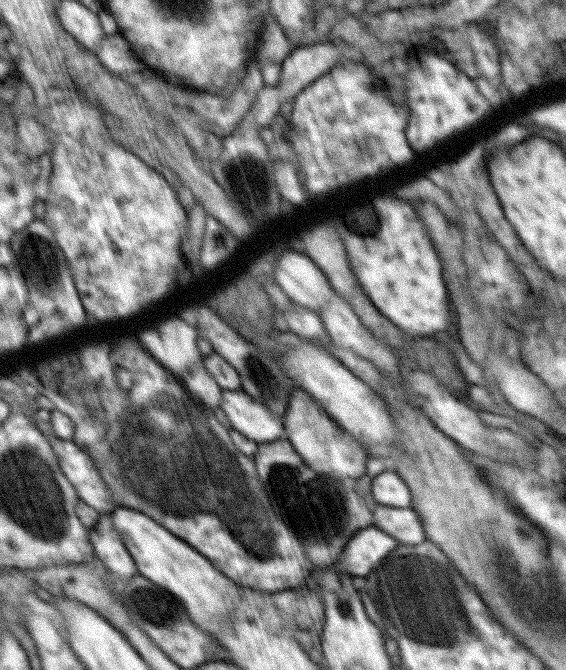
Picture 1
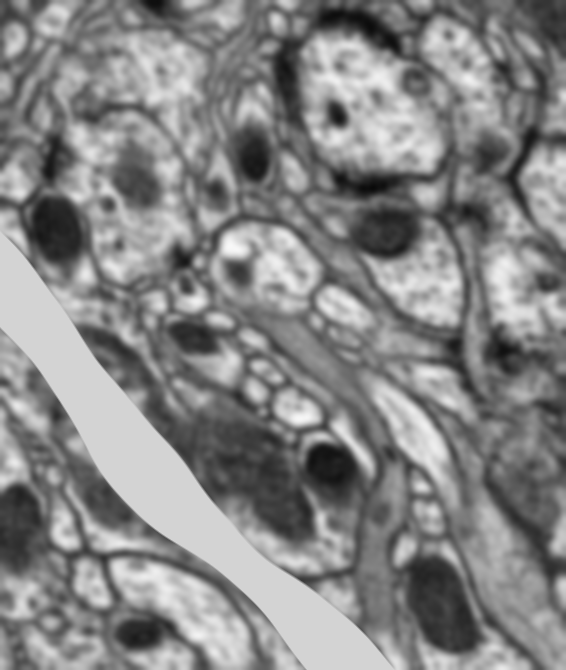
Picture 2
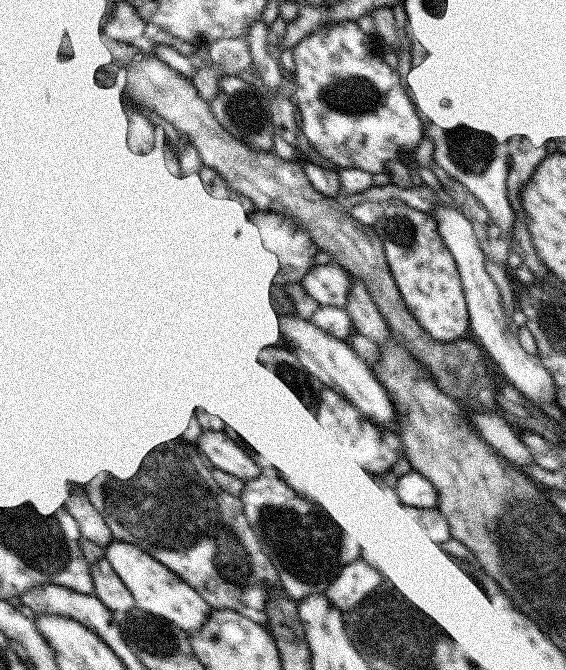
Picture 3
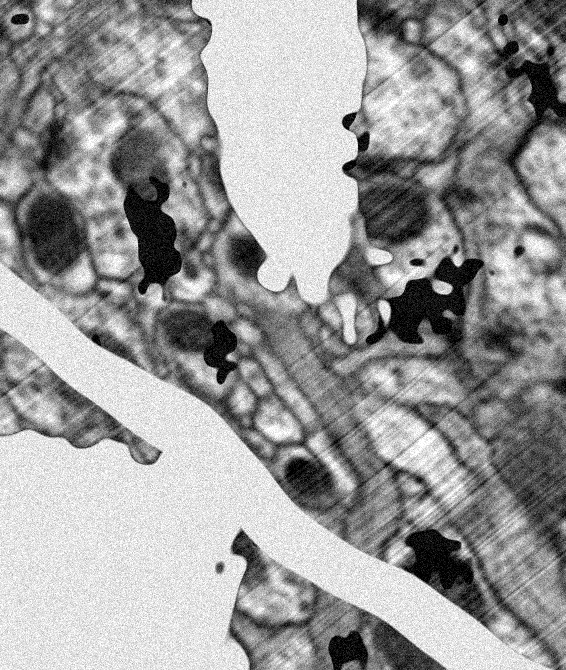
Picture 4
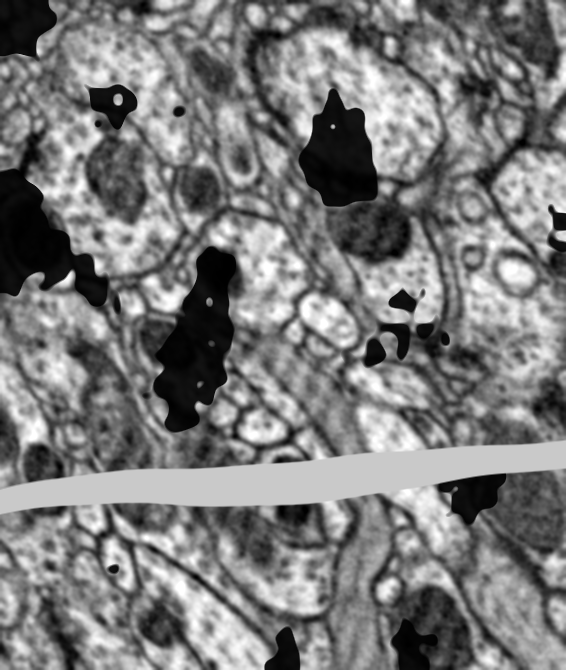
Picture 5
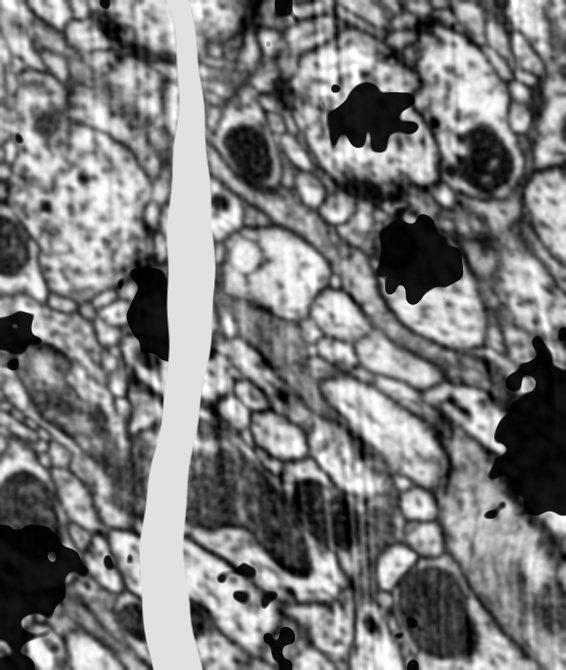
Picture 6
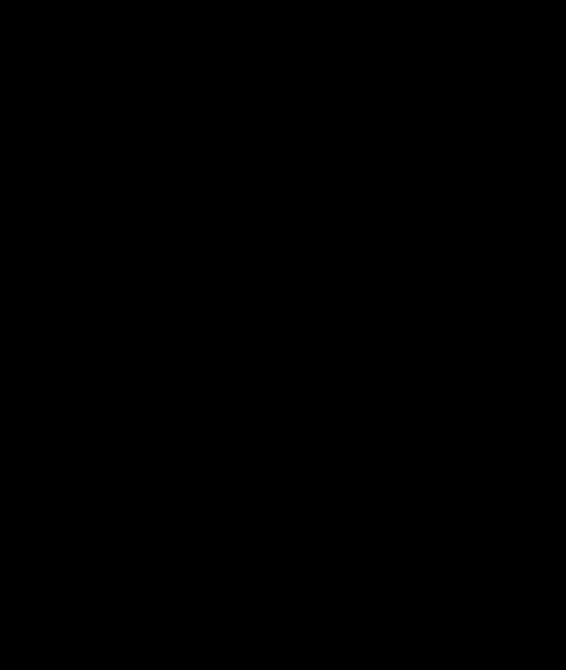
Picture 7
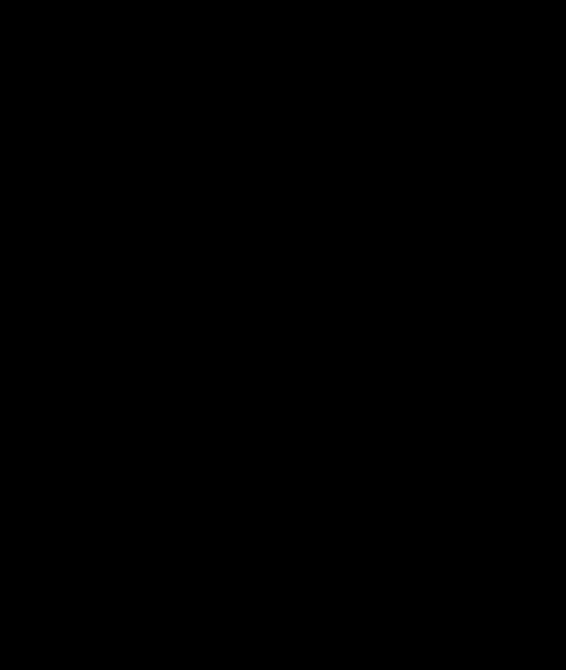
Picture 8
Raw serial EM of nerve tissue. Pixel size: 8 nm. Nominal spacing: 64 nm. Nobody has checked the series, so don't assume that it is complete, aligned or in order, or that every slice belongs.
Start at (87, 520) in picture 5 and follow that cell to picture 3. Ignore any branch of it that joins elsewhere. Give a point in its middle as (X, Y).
(75, 501)

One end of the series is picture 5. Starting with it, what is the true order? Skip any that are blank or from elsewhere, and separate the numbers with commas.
5, 4, 2, 6, 1, 3

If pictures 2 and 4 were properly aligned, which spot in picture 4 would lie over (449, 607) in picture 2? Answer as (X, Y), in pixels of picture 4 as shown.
(453, 594)

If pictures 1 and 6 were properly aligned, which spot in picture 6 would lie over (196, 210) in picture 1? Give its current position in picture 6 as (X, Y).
(161, 177)

